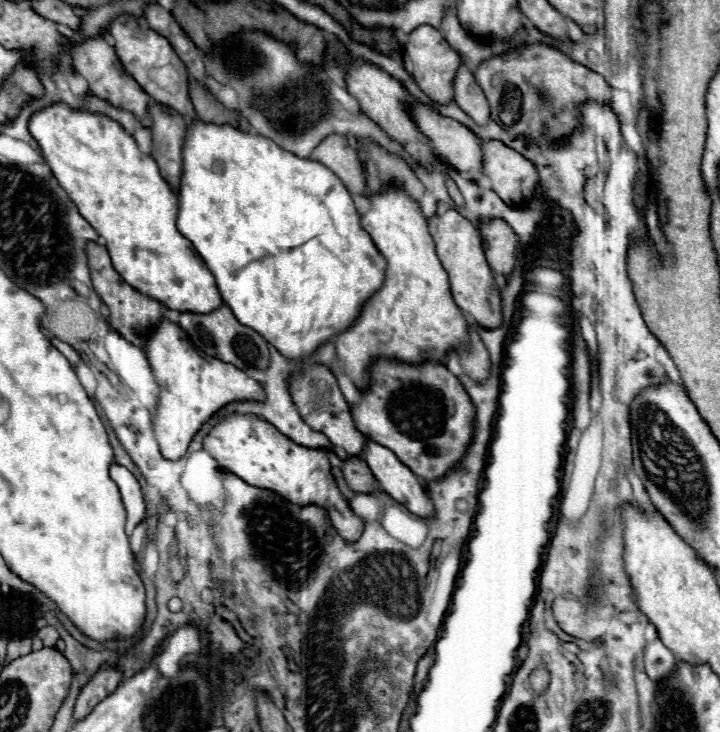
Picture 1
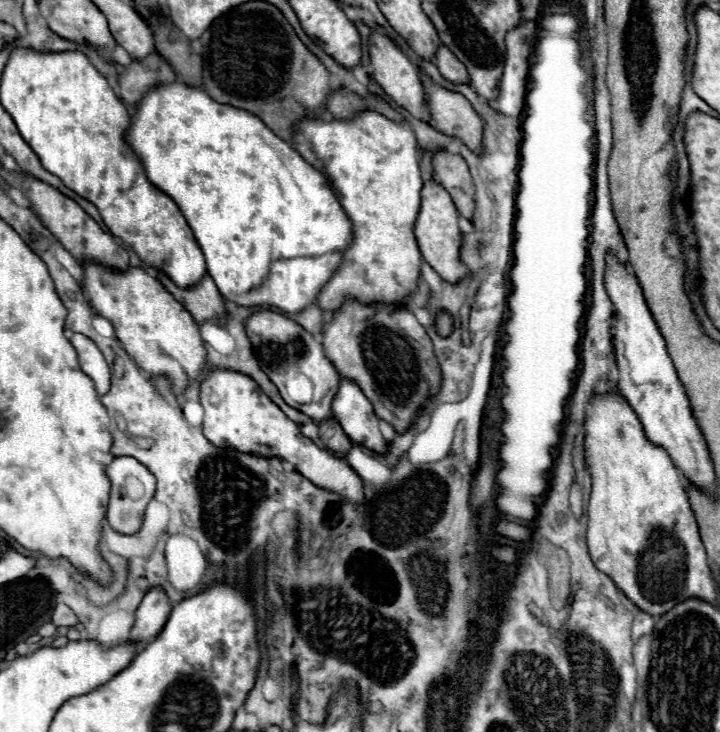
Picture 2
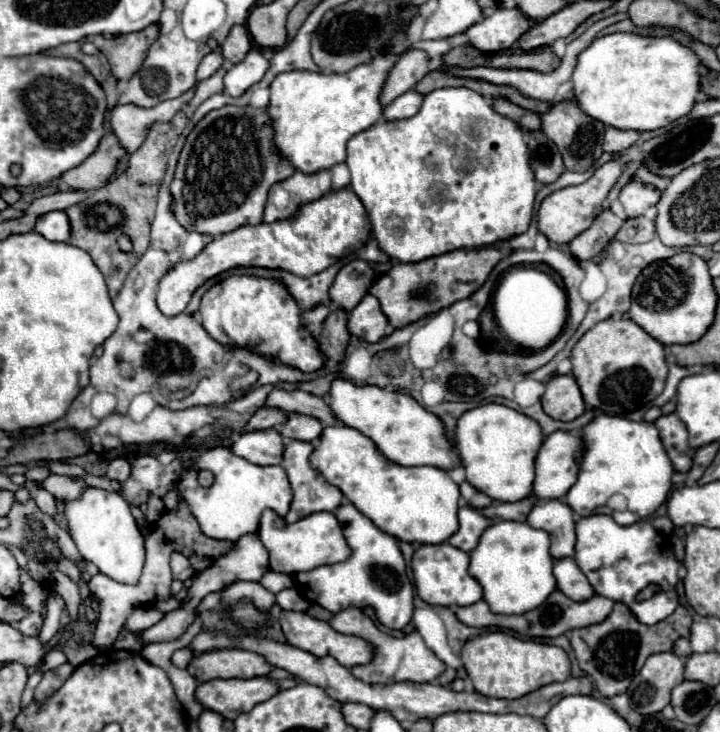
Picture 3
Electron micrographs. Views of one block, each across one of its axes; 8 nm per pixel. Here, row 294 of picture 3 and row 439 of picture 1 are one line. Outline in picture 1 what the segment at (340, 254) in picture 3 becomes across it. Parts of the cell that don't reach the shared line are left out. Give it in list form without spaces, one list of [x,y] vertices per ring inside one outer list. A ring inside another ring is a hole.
[[[162,318],[158,326],[144,338],[144,352],[150,360],[154,378],[158,382],[158,406],[154,414],[154,434],[160,444],[160,452],[168,460],[178,460],[186,454],[192,436],[200,426],[232,400],[260,400],[260,384],[248,378],[242,370],[212,356],[200,356],[178,324]]]

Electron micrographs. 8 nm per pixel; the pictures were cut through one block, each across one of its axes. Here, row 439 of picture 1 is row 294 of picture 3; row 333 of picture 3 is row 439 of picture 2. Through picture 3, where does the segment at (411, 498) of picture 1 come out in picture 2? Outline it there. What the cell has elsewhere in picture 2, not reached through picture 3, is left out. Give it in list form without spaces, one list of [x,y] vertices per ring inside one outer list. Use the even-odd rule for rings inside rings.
[[[340,380],[332,412],[354,444],[362,444],[376,454],[386,454],[386,440],[378,428],[380,420],[376,418],[368,398],[364,398],[362,390],[354,382]]]

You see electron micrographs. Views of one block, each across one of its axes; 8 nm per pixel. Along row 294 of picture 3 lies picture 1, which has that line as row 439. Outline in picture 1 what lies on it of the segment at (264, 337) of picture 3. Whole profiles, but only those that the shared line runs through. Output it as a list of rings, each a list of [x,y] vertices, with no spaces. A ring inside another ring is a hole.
[[[228,414],[204,438],[204,450],[224,468],[252,486],[276,490],[280,496],[296,504],[318,504],[328,510],[338,534],[350,542],[358,540],[364,522],[348,506],[348,500],[338,490],[336,480],[330,476],[330,462],[324,450],[304,448],[284,436],[274,424],[254,414]]]

